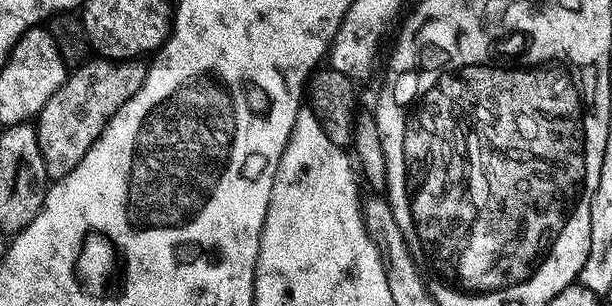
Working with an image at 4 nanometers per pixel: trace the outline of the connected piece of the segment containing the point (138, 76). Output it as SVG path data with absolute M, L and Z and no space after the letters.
M90 57L79 67L73 68L66 79L48 97L48 105L36 116L38 144L44 157L47 180L63 179L84 161L84 153L104 133L108 121L124 101L128 101L144 85L148 67L141 58L107 59Z

